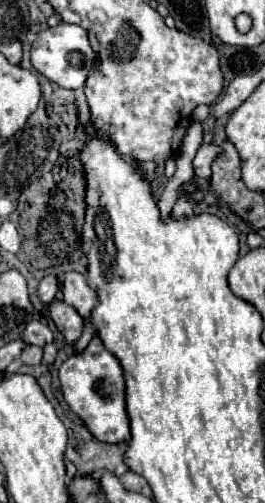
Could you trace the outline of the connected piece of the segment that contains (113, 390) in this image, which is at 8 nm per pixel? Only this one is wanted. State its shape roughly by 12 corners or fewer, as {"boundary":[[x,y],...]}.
{"boundary":[[98,335],[60,367],[70,409],[104,443],[130,439],[124,375]]}

